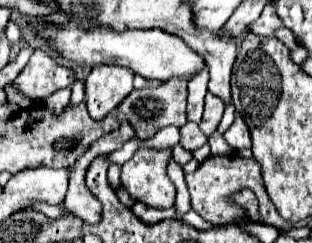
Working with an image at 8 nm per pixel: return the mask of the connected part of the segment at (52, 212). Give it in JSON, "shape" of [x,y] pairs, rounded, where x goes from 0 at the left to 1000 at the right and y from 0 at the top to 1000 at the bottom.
{"shape":[[[115,831],[103,856],[154,889],[154,897],[199,897],[205,889],[205,864],[192,848],[157,844],[141,831]]]}

